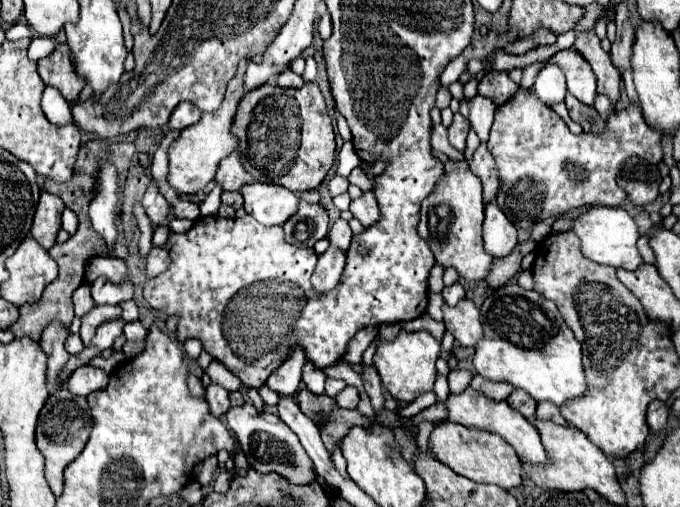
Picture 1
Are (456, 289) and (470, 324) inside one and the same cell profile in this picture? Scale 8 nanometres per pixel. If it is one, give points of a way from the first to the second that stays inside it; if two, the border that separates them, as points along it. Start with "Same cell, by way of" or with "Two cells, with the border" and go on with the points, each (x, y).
Two cells, with the border (445, 304), (448, 305), (448, 307), (456, 307), (456, 305), (458, 305), (458, 303), (462, 299), (466, 298)

